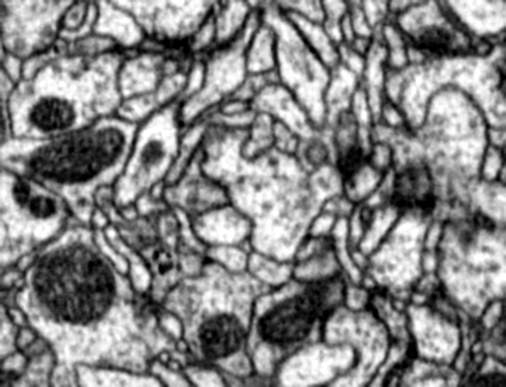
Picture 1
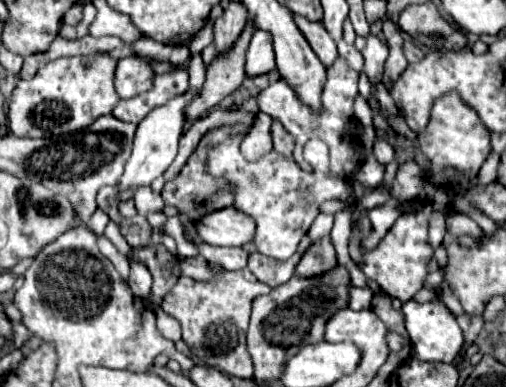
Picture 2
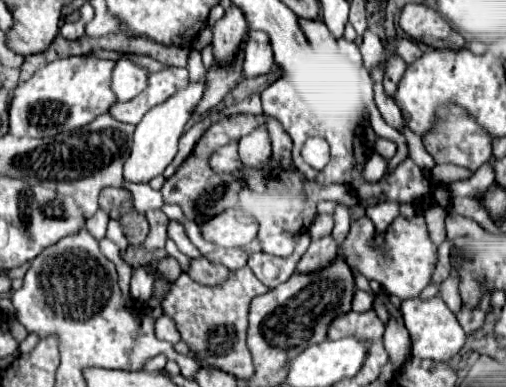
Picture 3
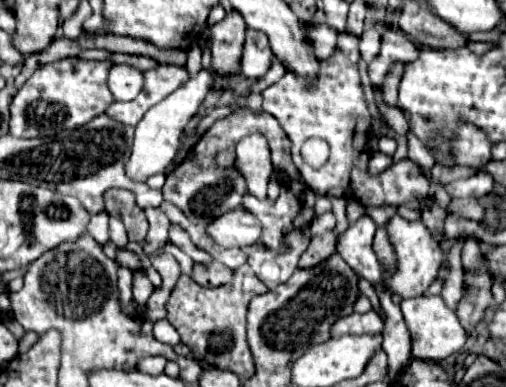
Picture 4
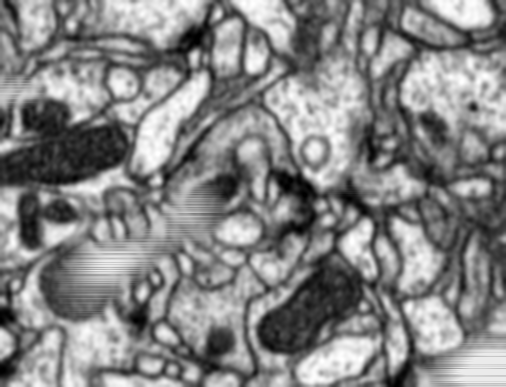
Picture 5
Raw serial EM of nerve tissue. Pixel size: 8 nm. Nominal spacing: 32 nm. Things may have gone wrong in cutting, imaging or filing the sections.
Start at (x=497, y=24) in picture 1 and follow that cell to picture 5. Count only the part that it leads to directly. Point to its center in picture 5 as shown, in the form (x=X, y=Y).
(x=458, y=1)

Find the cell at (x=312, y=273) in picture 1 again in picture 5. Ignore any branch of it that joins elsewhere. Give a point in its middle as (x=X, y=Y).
(x=323, y=242)

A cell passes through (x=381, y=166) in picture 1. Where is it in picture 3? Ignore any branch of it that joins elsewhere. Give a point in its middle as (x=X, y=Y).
(x=385, y=148)

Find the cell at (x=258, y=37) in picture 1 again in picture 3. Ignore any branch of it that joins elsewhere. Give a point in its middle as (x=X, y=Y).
(x=259, y=60)

